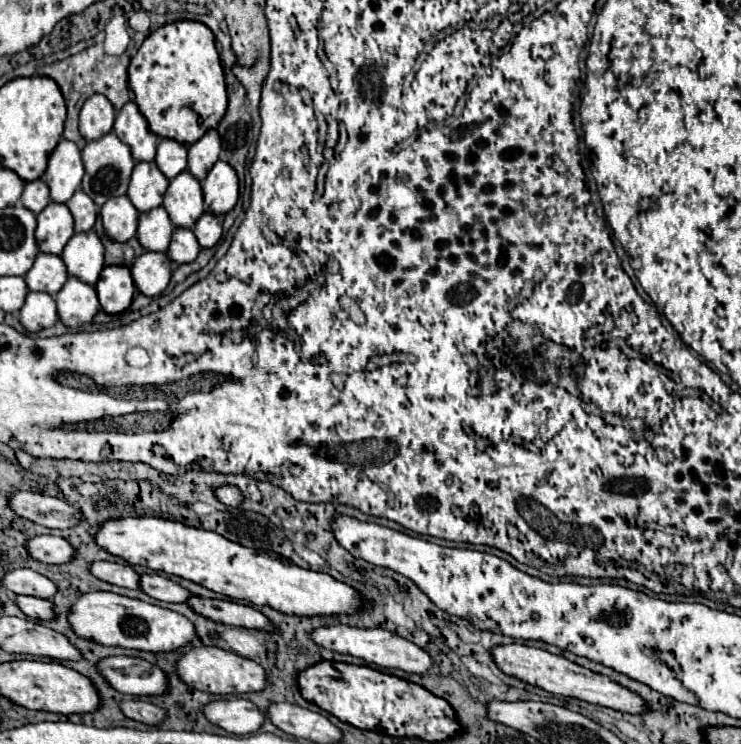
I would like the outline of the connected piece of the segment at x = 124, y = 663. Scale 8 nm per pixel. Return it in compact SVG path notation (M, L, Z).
M108 657L98 665L106 681L120 693L164 695L168 693L166 673L140 657Z

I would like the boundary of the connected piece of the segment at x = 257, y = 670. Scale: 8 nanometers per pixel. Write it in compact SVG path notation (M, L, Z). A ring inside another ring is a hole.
M194 647L178 661L178 675L194 689L218 695L242 695L248 691L262 691L270 685L268 675L260 663L220 647Z

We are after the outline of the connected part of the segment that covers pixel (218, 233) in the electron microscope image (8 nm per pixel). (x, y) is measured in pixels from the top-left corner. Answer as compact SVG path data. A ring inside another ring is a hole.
M206 211L200 221L196 221L194 233L198 237L200 247L214 247L218 243L218 239L222 237L222 223L220 217L214 215L212 211Z

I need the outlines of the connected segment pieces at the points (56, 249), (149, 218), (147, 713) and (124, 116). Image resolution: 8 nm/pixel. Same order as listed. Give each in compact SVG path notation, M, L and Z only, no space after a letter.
M50 203L38 215L36 241L42 253L60 255L72 235L74 235L74 219L64 203Z
M162 205L140 215L138 239L146 251L148 249L166 251L170 245L172 231L174 231L174 225L172 225L172 221Z
M124 701L120 709L126 717L146 723L146 725L160 725L166 719L166 711L148 701Z
M128 101L116 115L114 133L132 147L136 161L154 161L158 137L148 129L146 117L140 113L134 101Z

